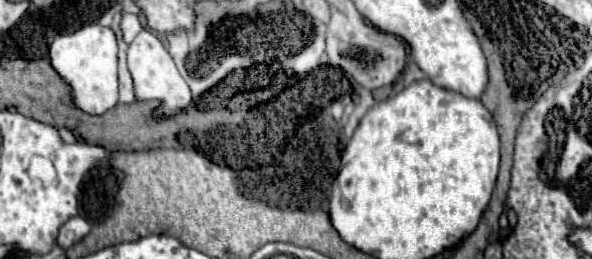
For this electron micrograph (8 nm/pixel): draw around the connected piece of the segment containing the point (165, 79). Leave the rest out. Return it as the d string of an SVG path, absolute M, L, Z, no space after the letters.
M140 30L140 34L130 42L128 68L130 68L130 74L134 78L136 100L160 100L160 108L156 108L156 116L166 118L168 114L176 114L184 106L190 104L192 96L190 96L188 84L180 76L168 50L162 46L162 42L152 32Z

